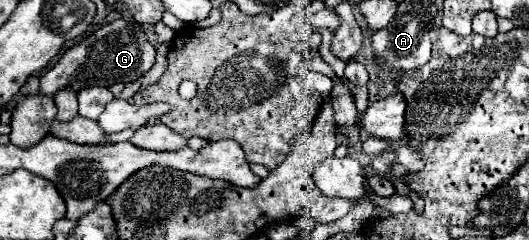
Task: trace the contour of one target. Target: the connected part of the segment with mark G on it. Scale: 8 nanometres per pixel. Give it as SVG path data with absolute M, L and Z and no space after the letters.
M116 19L100 27L90 37L82 39L74 47L70 47L58 59L58 63L40 77L40 93L54 97L58 91L66 87L78 93L80 89L92 87L92 85L110 87L114 83L132 83L140 79L154 65L154 57L156 57L156 49L146 39L140 25L136 21Z

